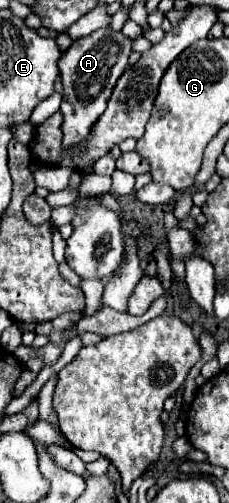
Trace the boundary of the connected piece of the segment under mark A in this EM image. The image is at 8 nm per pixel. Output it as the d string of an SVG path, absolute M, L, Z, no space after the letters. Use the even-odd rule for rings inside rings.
M109 26L85 36L83 40L75 40L73 46L63 52L59 60L61 80L63 80L63 148L73 148L75 144L83 142L89 134L89 126L105 112L107 100L113 94L113 88L119 76L127 68L127 58L131 54L131 40L127 40L121 32L113 32Z

